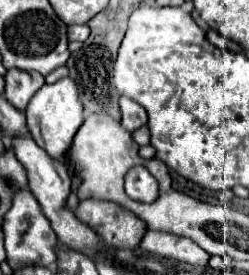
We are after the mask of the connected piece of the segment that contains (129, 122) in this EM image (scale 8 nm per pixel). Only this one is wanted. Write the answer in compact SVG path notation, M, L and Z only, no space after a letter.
M120 98L120 114L122 114L122 126L130 132L142 128L148 122L148 116L140 104L136 104L130 98Z

